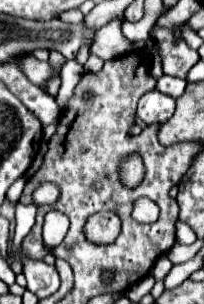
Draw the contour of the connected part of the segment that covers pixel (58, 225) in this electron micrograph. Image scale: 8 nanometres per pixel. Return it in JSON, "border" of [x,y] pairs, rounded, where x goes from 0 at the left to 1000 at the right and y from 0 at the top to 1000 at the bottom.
{"border":[[[245,691],[216,724],[216,803],[235,816],[284,809],[314,789],[324,763],[333,763],[333,711],[284,691]]]}

